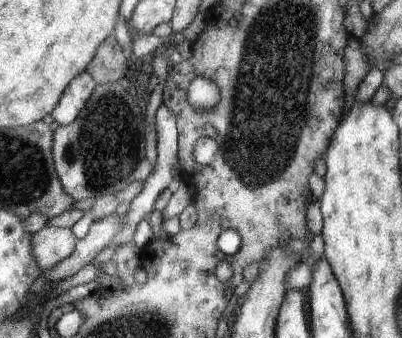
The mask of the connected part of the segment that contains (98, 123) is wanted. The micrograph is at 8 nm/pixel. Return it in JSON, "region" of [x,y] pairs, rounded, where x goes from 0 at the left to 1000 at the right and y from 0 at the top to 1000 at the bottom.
{"region":[[[311,234],[274,246],[244,246],[216,293],[214,311],[182,361],[147,370],[134,391],[134,500],[154,559],[187,595],[231,586],[266,568],[291,568],[331,533],[361,533],[373,521],[376,491],[356,456],[356,349],[361,296],[318,257]]]}

